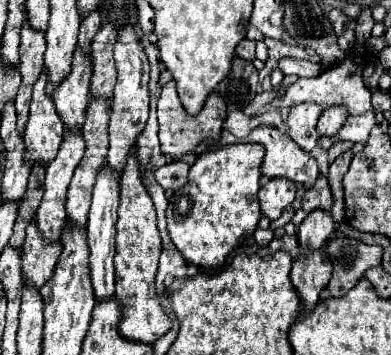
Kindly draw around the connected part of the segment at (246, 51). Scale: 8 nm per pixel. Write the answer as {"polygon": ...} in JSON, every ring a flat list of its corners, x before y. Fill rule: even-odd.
{"polygon":[[242,39,242,41,238,43,238,47,236,47,236,55,240,55,240,57,252,61,252,59,254,59,254,41]]}

